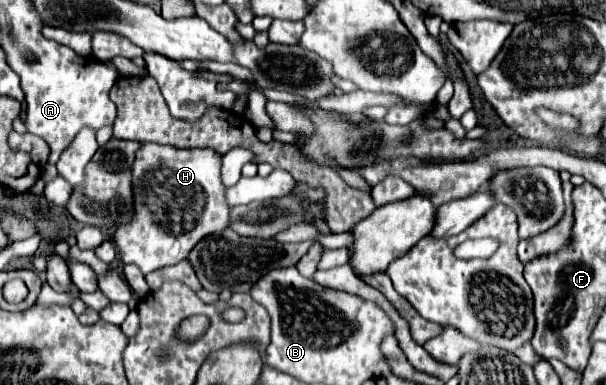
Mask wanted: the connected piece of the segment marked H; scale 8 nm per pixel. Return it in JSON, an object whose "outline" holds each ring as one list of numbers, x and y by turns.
{"outline":[[141,143,131,169,133,217,117,227,113,243,123,263,139,265,143,273,175,265,207,235,229,225,225,187,219,179,221,155,213,149,175,149,171,145]]}

